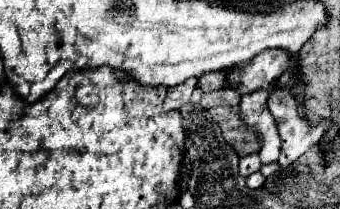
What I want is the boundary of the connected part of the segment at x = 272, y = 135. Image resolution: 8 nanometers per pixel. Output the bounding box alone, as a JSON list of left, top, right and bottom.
[241,87,281,164]

